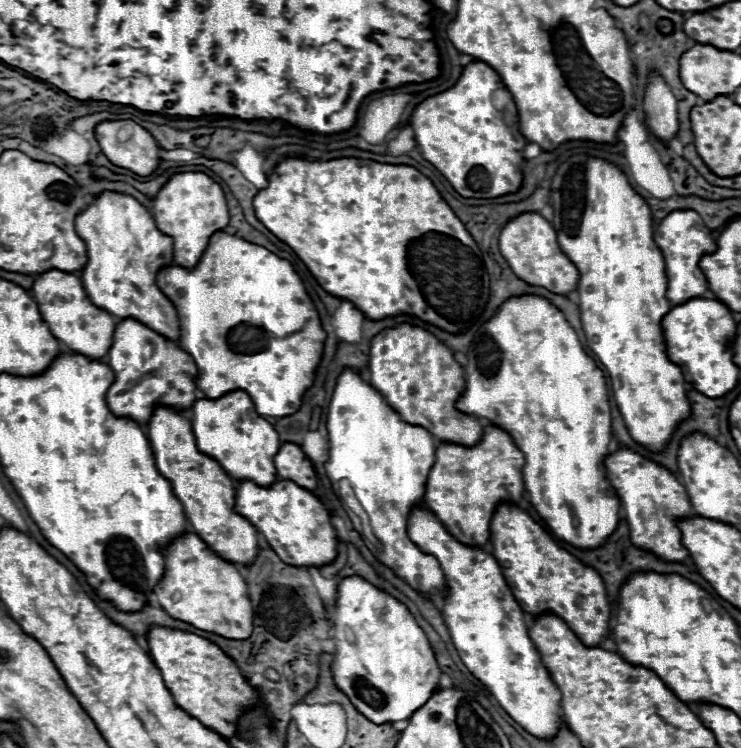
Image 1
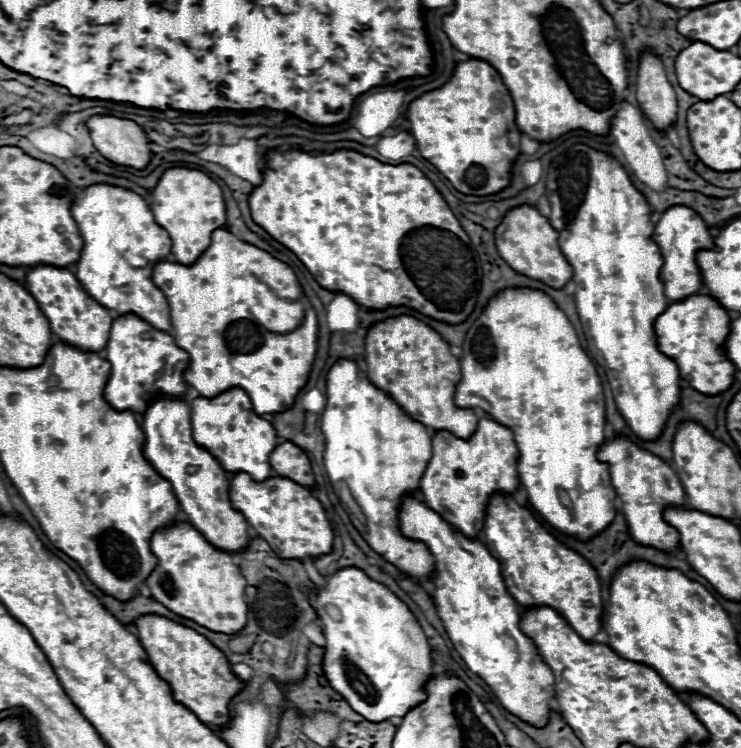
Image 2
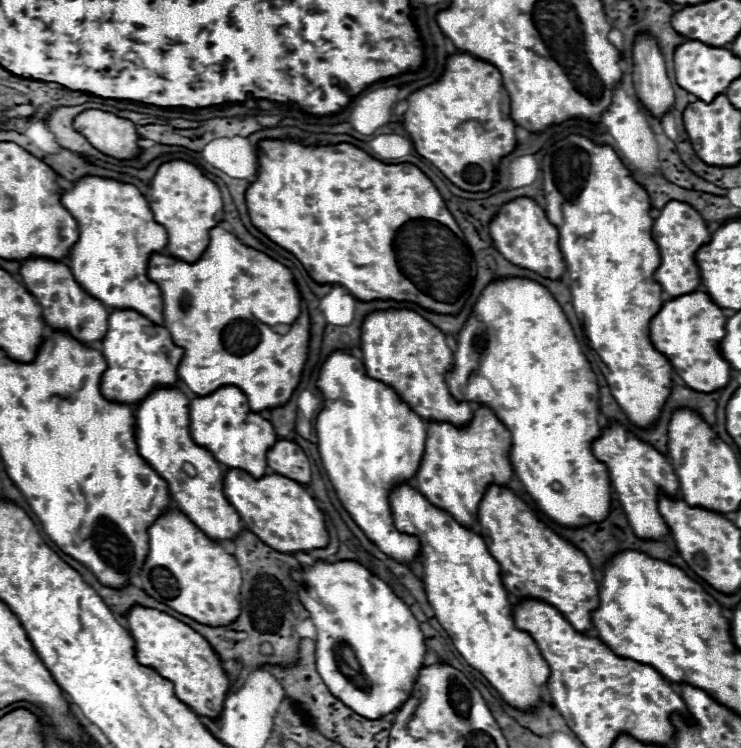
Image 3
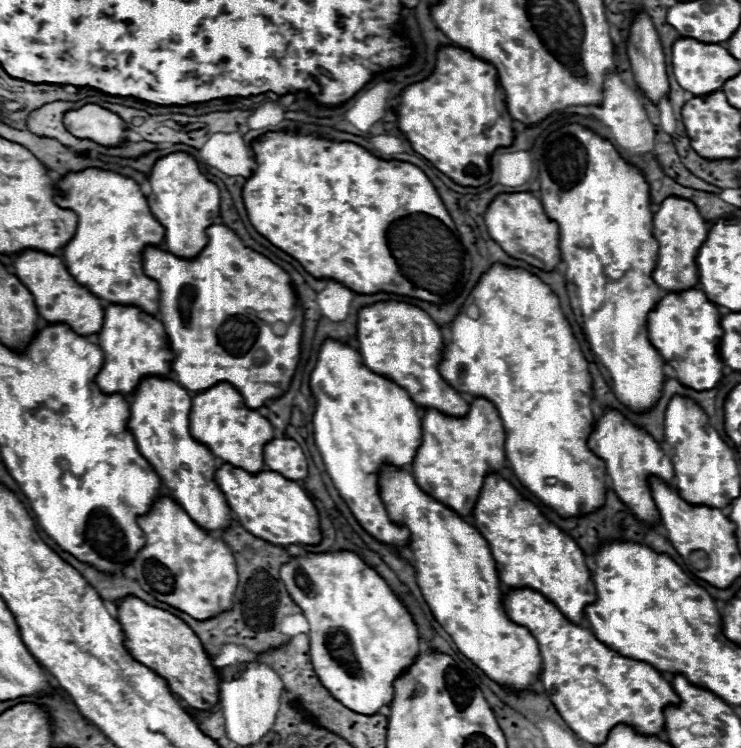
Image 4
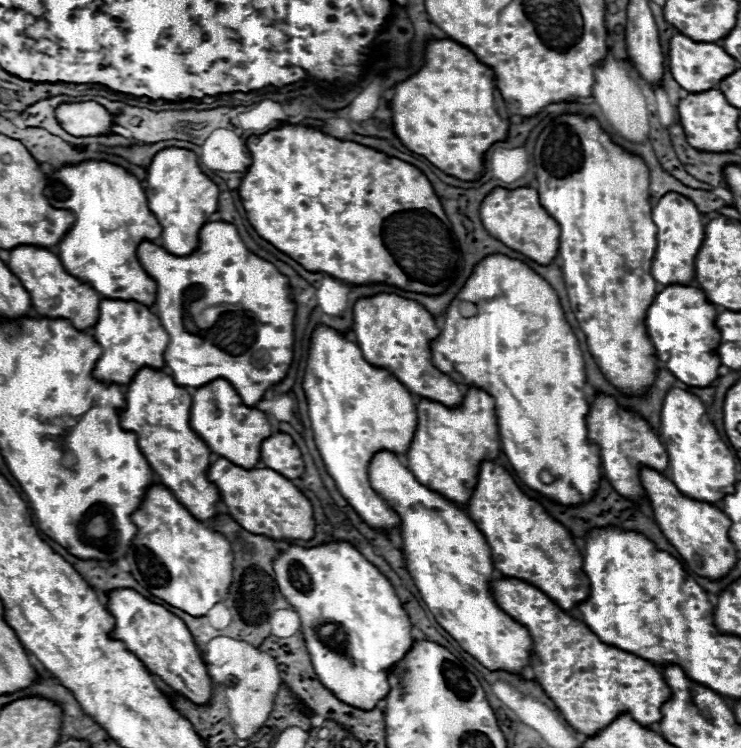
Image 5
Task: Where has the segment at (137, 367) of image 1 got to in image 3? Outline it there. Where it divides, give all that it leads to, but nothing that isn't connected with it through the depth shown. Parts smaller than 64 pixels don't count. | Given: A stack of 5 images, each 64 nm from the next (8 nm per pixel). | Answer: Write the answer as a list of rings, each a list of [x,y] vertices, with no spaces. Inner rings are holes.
[[[114,310],[108,316],[108,332],[102,340],[102,354],[106,358],[108,370],[102,376],[102,394],[106,400],[120,402],[120,404],[138,404],[142,402],[152,390],[158,386],[176,386],[178,376],[176,376],[176,364],[180,364],[180,348],[172,344],[172,336],[168,336],[168,330],[164,326],[152,324],[152,320],[140,316],[138,312],[132,310]]]

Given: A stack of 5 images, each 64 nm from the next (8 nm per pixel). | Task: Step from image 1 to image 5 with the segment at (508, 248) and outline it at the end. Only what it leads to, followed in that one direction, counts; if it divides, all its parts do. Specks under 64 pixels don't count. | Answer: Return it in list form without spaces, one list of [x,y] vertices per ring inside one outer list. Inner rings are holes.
[[[496,188],[492,194],[484,198],[480,208],[480,218],[484,228],[490,232],[490,236],[500,240],[510,250],[520,252],[542,266],[548,266],[558,254],[560,226],[542,208],[538,200],[538,192],[534,188],[516,188],[516,190]]]

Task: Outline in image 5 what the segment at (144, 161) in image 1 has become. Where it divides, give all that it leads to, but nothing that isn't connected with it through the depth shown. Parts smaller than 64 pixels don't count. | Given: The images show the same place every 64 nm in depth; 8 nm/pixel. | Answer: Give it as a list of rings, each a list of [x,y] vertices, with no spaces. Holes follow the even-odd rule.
[[[96,102],[60,104],[56,110],[60,126],[72,136],[102,136],[112,134],[114,118]]]

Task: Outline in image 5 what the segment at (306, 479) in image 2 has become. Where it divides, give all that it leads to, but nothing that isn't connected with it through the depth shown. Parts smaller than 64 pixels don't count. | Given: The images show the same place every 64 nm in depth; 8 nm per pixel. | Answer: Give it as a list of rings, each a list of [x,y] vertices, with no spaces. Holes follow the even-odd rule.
[[[274,434],[262,442],[260,448],[260,460],[282,474],[288,480],[300,478],[304,474],[304,460],[300,454],[300,448],[288,434]]]

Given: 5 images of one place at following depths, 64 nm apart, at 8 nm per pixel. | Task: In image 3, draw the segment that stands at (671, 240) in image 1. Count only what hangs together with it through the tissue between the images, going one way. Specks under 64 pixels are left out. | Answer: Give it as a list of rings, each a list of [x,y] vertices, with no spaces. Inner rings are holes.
[[[672,200],[660,210],[660,216],[654,220],[652,238],[656,240],[656,244],[660,248],[660,258],[662,258],[660,268],[654,274],[656,282],[672,298],[678,298],[678,296],[684,296],[684,294],[692,294],[702,284],[694,254],[696,254],[696,250],[700,246],[710,242],[710,230],[706,226],[704,218],[690,204]]]

